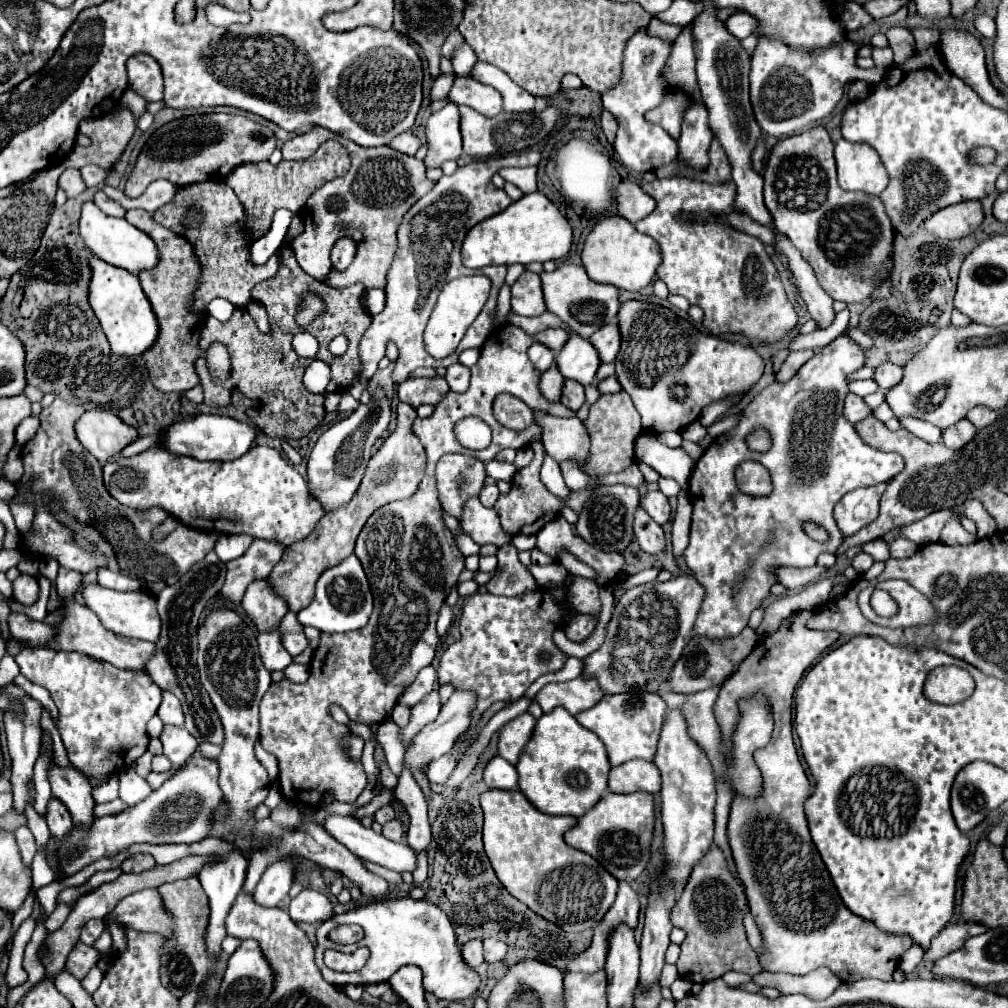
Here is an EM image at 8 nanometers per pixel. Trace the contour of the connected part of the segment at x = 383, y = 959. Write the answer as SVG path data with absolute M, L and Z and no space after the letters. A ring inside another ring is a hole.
M408 896L408 898L396 898L396 900L378 900L378 902L358 906L354 910L348 910L344 914L336 914L336 916L324 920L324 924L320 924L316 930L316 964L318 964L324 980L334 986L336 984L366 986L366 984L386 982L402 966L414 964L424 974L424 990L432 992L440 1000L448 1000L448 1002L464 1002L480 986L480 976L464 962L464 958L460 954L460 944L458 944L458 938L456 938L450 918L428 898L414 900ZM340 924L358 924L364 930L366 948L370 950L370 958L356 972L334 972L322 962L324 950L334 946L328 940L328 932Z

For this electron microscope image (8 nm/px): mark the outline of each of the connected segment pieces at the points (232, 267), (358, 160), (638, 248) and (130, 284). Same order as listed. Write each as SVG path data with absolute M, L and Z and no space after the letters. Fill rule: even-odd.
M200 182L180 188L176 192L176 198L172 198L172 202L164 204L162 210L154 212L154 218L162 226L188 238L202 262L202 284L200 290L196 292L196 302L194 302L196 312L202 310L206 312L208 302L214 298L226 298L234 306L242 308L250 302L250 290L258 282L264 282L278 274L280 268L278 252L274 252L264 266L254 266L250 262L248 234L242 232L240 228L240 224L246 220L244 206L240 204L234 190L224 182Z
M314 126L308 133L285 142L281 149L282 158L290 161L305 160L316 152L324 140L330 138L340 140L348 148L352 154L352 168L344 178L326 182L308 198L304 216L312 224L306 224L304 234L292 242L294 256L300 268L304 268L312 278L326 277L326 284L332 288L344 289L356 282L362 282L366 288L384 288L386 274L398 248L398 226L410 206L418 202L418 198L428 190L432 190L434 182L430 180L428 186L426 166L422 160L400 154L390 146L356 146L350 140L332 134L330 130L324 130L322 126ZM342 236L356 242L356 258L345 271L338 272L330 266L330 248Z
M610 216L600 220L588 234L582 250L582 262L594 282L612 284L628 292L640 292L654 280L662 258L660 246L654 238L640 234L634 224L630 224L622 216Z
M92 258L90 264L92 264L90 306L98 316L112 350L120 356L144 354L144 350L148 350L158 338L158 322L152 304L148 304L148 298L140 286L138 276L130 274L128 270L110 266L100 258Z

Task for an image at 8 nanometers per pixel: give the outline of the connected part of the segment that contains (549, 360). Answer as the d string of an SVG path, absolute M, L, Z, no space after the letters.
M534 342L534 344L528 348L528 358L532 360L532 364L534 364L540 372L548 370L548 368L554 364L554 352L552 352L548 346L540 344L540 342Z

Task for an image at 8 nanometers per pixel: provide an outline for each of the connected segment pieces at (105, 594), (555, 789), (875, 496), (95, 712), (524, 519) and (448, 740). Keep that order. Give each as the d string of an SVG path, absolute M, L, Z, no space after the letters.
M82 582L82 596L86 606L104 622L104 628L122 634L132 636L148 642L156 642L160 636L160 616L156 612L156 598L136 590L136 592L118 592L110 588L102 588L98 582Z
M554 708L538 720L532 740L516 764L522 794L540 812L554 816L568 814L574 818L584 816L604 796L610 768L604 744L564 708Z
M888 482L884 486L868 486L854 492L848 492L834 508L834 518L844 532L844 536L856 534L862 526L874 522L878 518L878 500L884 494Z
M20 650L16 654L20 672L34 684L44 686L58 708L58 732L64 736L64 748L74 768L90 774L92 778L104 778L132 766L146 750L150 736L146 732L148 720L156 714L162 702L162 690L152 682L144 670L120 670L110 662L94 660L80 652L54 652L54 650Z
M532 442L530 446L534 450L534 460L518 470L512 478L512 488L508 494L502 494L494 506L494 510L498 510L502 528L506 534L538 534L538 530L552 522L556 516L560 516L562 510L562 502L550 494L550 490L540 482L540 466L542 466L542 442Z
M454 692L450 696L450 700L442 706L438 718L434 722L430 722L424 730L420 730L420 734L416 734L416 738L410 744L406 744L402 766L406 766L412 772L416 784L422 788L422 792L426 794L426 798L430 796L430 788L428 788L428 778L426 778L424 766L430 764L432 760L444 756L452 748L452 744L456 742L456 738L468 728L468 724L470 724L468 716L470 716L470 710L472 710L474 702L476 702L476 696L472 692L466 692L466 694L464 692Z

